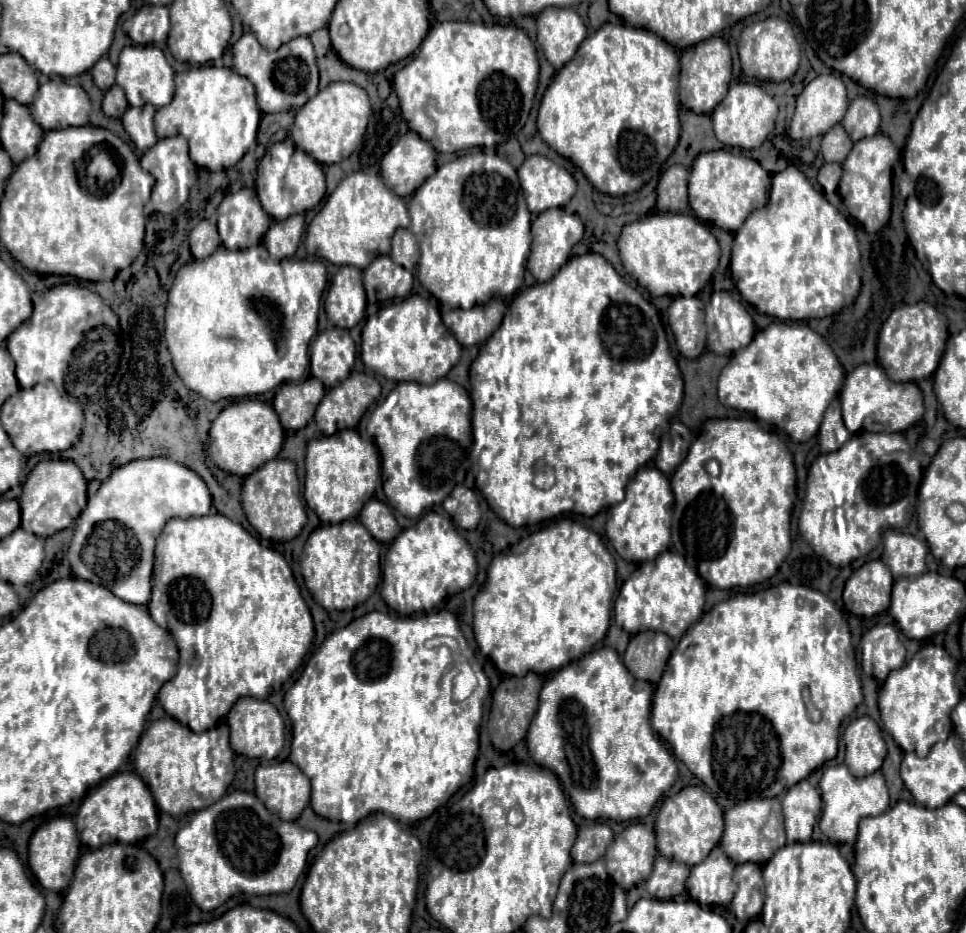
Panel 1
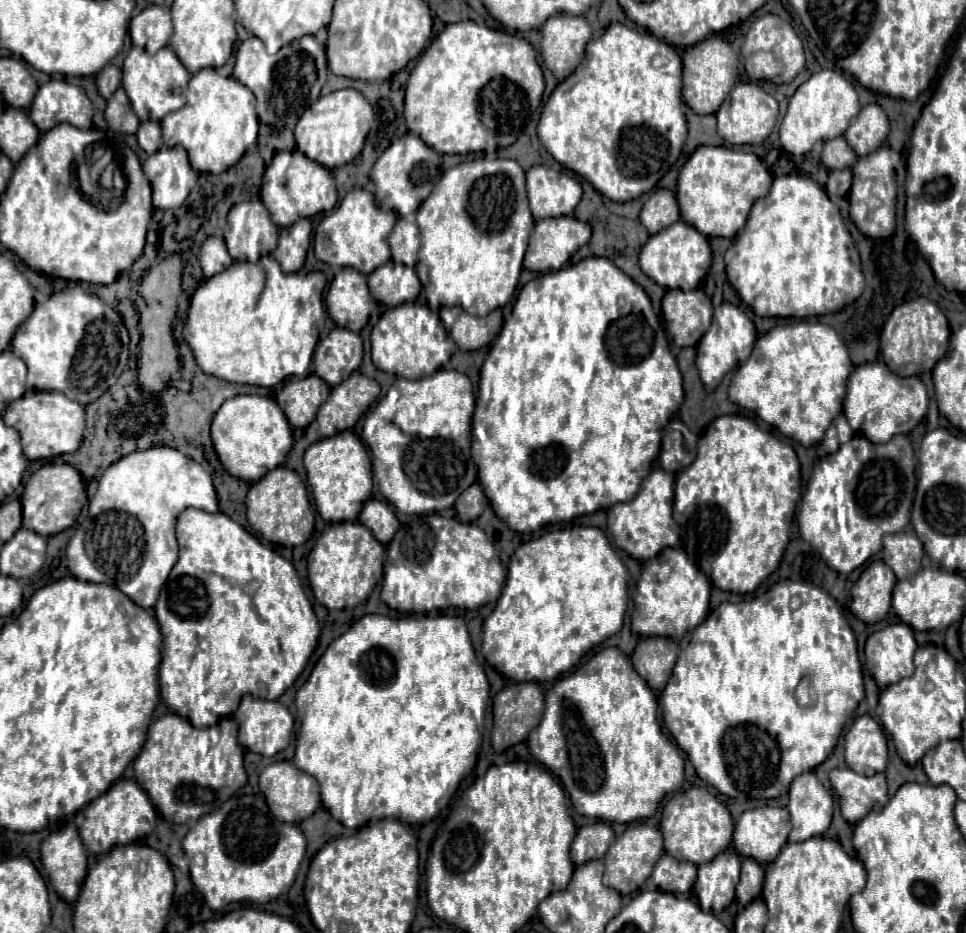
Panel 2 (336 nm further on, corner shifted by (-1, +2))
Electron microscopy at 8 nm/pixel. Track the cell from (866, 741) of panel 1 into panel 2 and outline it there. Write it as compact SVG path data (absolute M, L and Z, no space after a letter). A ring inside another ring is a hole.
M868 714L858 716L846 734L846 764L864 776L886 770L886 736L878 722Z

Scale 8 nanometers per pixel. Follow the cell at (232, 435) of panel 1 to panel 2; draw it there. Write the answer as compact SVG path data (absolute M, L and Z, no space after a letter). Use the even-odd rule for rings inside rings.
M246 394L246 396L234 396L230 400L226 400L220 410L216 412L214 420L212 420L212 442L216 448L216 454L222 462L222 466L236 478L248 480L248 482L256 482L260 480L268 470L280 466L286 458L286 454L292 448L292 430L288 420L284 418L284 412L280 410L280 406L276 406L274 400L264 398L264 396L254 396L254 394Z

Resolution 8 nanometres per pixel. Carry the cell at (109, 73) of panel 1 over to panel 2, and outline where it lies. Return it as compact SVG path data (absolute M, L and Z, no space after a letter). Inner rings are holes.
M114 64L104 66L104 70L96 76L96 84L98 84L98 90L100 90L102 98L108 100L116 92L116 88L120 86L120 78L122 78L120 68L116 68Z

